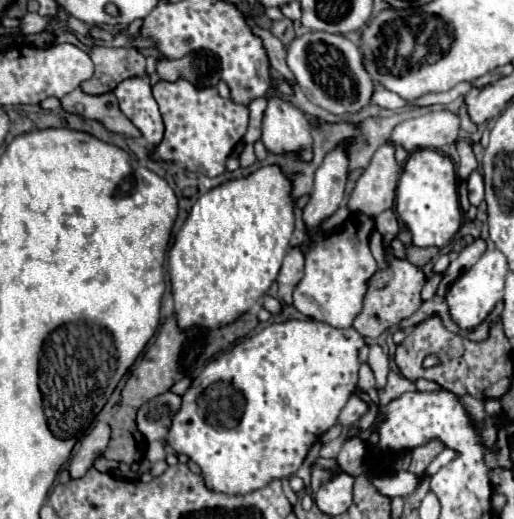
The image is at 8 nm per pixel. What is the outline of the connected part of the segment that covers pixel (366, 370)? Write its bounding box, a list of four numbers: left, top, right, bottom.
[358,367,376,393]

